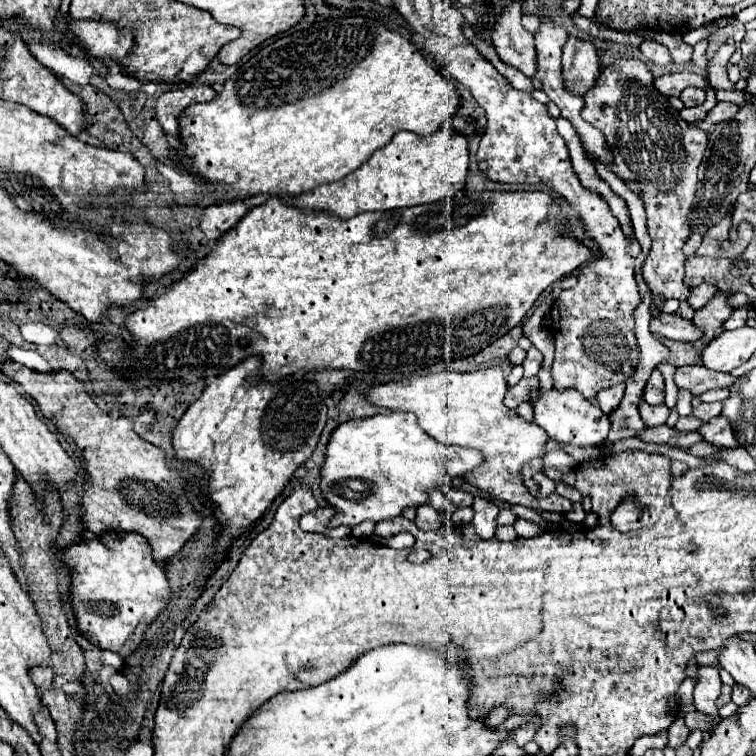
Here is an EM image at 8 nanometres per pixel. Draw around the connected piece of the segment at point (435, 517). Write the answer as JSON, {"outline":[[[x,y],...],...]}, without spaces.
{"outline":[[[421,505],[417,507],[417,517],[415,517],[415,525],[423,531],[439,531],[445,525],[445,517],[441,515],[441,511],[437,511],[431,505]]]}

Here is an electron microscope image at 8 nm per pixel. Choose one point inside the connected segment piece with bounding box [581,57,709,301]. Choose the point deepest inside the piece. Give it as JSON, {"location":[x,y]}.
{"location":[651,146]}

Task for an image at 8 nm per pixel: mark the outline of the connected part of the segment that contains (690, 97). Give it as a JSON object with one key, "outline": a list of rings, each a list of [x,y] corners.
{"outline":[[[687,87],[681,91],[679,97],[685,103],[685,107],[695,107],[695,105],[701,105],[705,101],[705,91],[697,89],[697,87]]]}

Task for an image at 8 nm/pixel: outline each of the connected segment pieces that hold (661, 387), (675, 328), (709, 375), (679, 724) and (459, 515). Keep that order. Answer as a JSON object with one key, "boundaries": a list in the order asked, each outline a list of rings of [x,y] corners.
{"boundaries":[[[[653,371],[649,381],[647,381],[647,387],[645,387],[645,395],[643,399],[649,403],[649,405],[663,405],[665,403],[665,381],[663,381],[663,375],[661,371]]],[[[663,313],[661,317],[651,321],[649,329],[651,333],[659,333],[661,337],[669,337],[675,341],[689,341],[689,343],[701,341],[701,329],[693,327],[693,323],[683,319],[679,313],[673,315]]],[[[703,365],[693,367],[679,367],[675,373],[677,387],[689,389],[693,395],[703,395],[709,389],[715,387],[731,387],[735,383],[735,377],[729,373],[717,373]]],[[[679,717],[679,719],[673,721],[673,725],[667,729],[667,733],[669,733],[669,743],[667,743],[667,745],[673,747],[673,749],[677,749],[677,747],[685,745],[691,729],[689,729],[689,727],[683,723],[683,719]]],[[[472,507],[458,508],[451,516],[450,521],[454,525],[469,524],[474,516]]]]}

